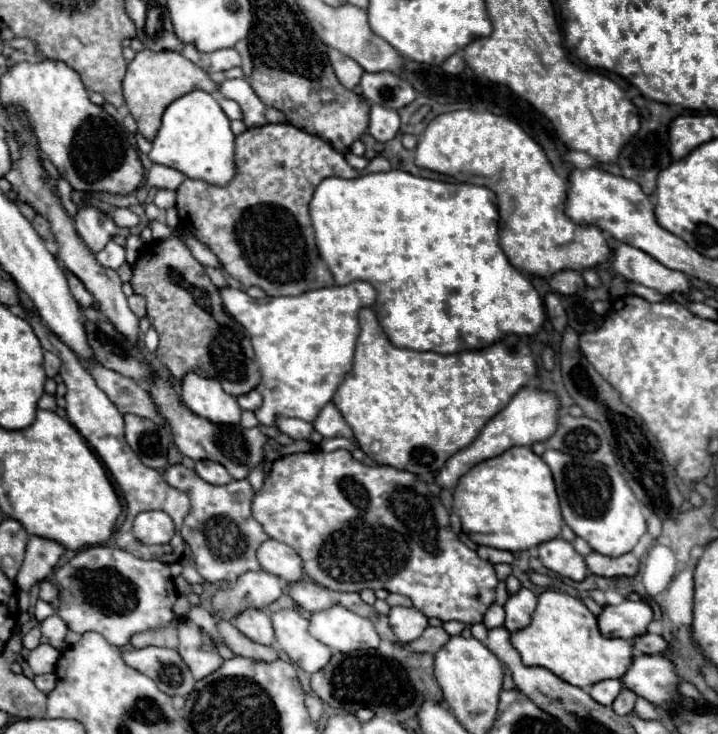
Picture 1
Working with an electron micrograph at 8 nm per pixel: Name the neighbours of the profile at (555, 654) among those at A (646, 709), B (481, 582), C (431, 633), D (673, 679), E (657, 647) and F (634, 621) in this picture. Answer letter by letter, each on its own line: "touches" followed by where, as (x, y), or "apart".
A: apart
B: apart
C: apart
D: touches (628, 666)
E: touches (632, 647)
F: touches (607, 636)

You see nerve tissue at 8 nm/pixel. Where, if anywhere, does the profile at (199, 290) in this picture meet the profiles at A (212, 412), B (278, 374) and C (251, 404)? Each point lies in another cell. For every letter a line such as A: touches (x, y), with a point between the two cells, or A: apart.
A: touches (211, 378)
B: touches (246, 332)
C: touches (247, 392)

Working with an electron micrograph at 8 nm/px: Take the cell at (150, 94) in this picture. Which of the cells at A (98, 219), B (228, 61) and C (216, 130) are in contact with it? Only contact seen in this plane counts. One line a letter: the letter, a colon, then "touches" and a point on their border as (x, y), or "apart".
A: apart
B: touches (195, 64)
C: touches (174, 100)

